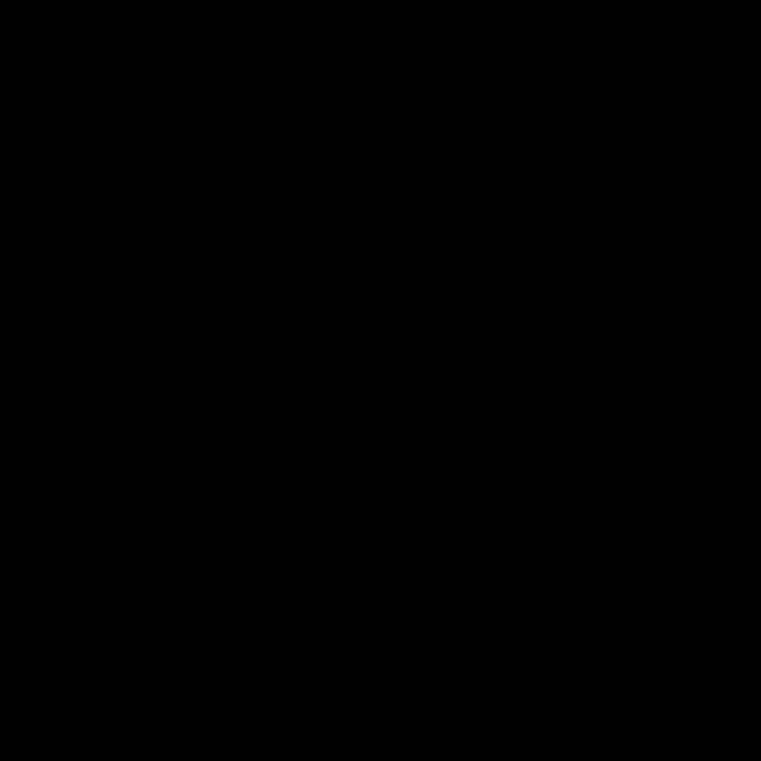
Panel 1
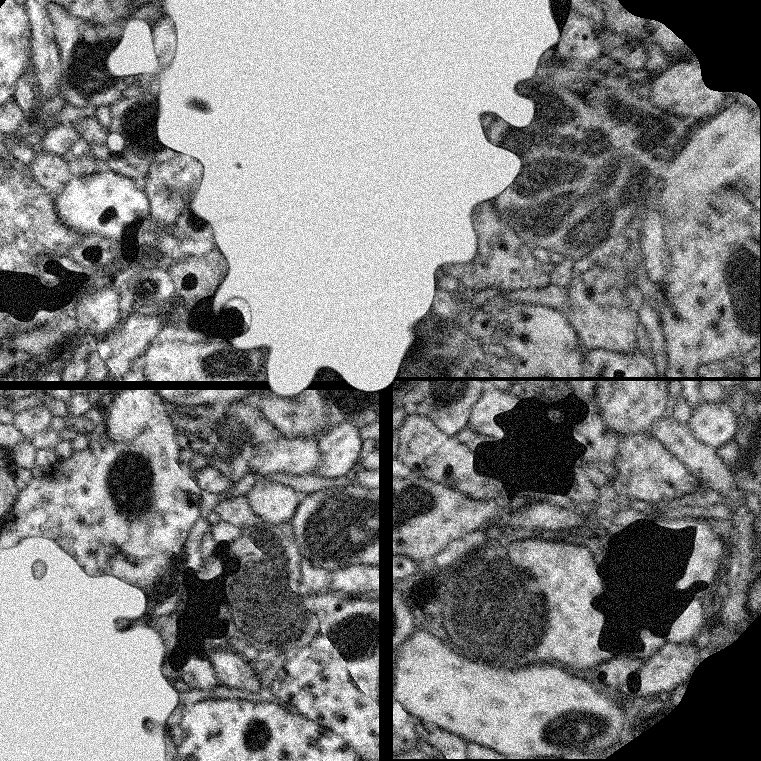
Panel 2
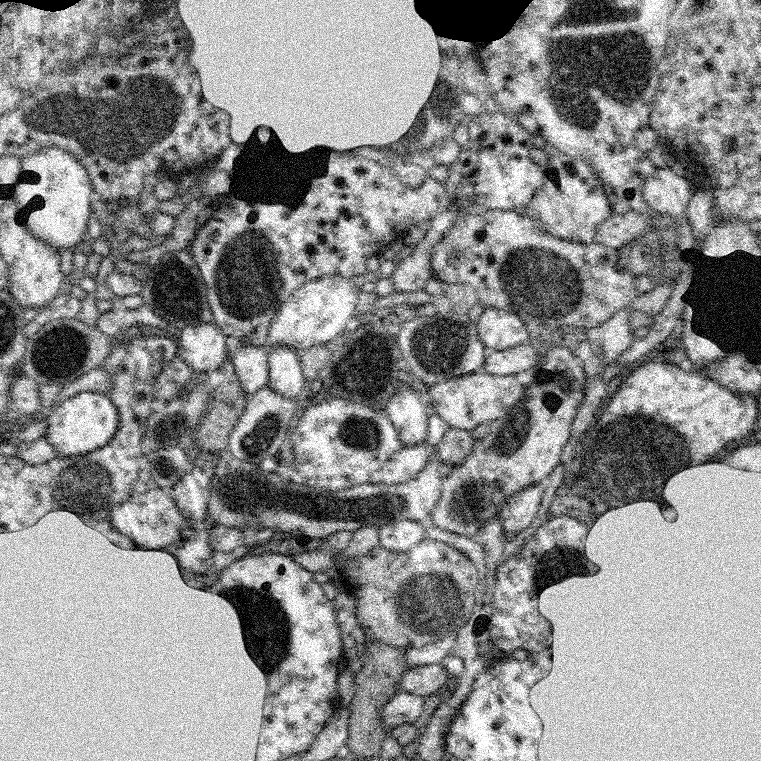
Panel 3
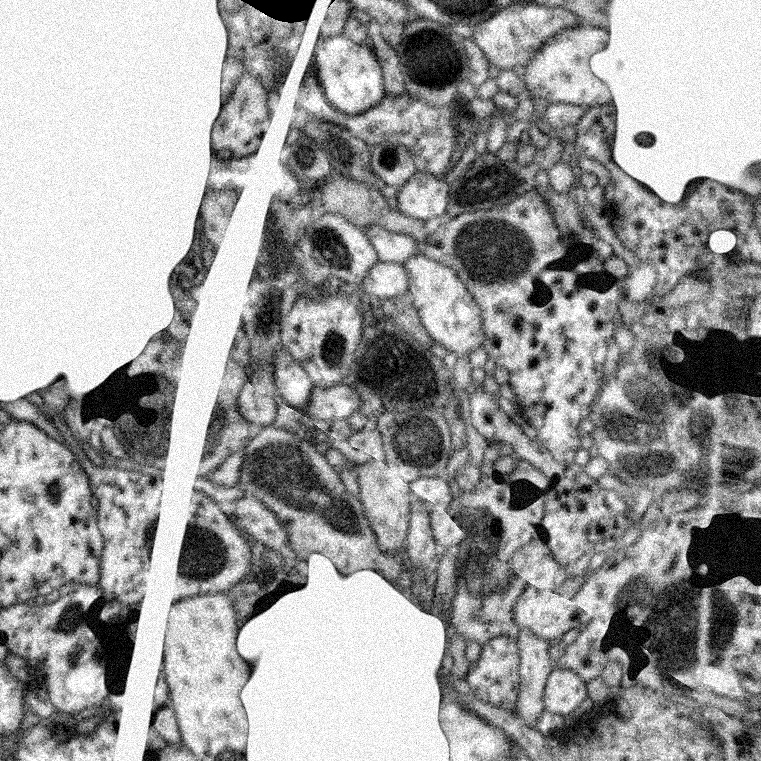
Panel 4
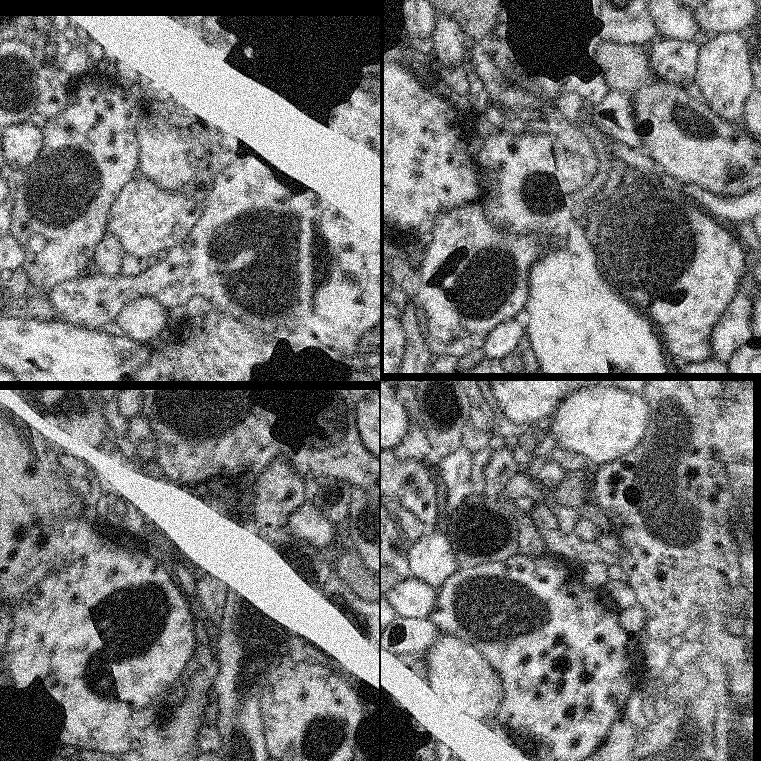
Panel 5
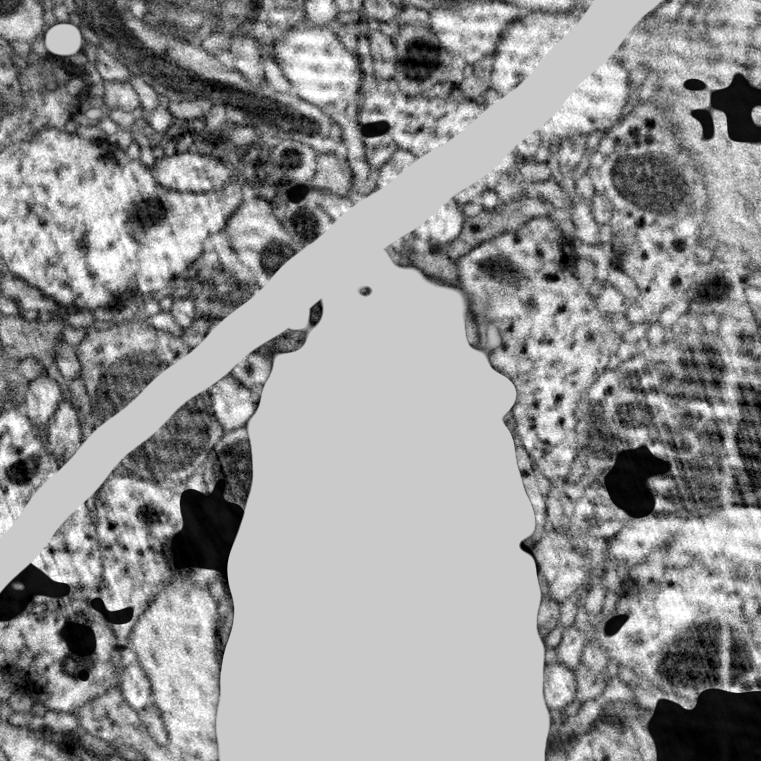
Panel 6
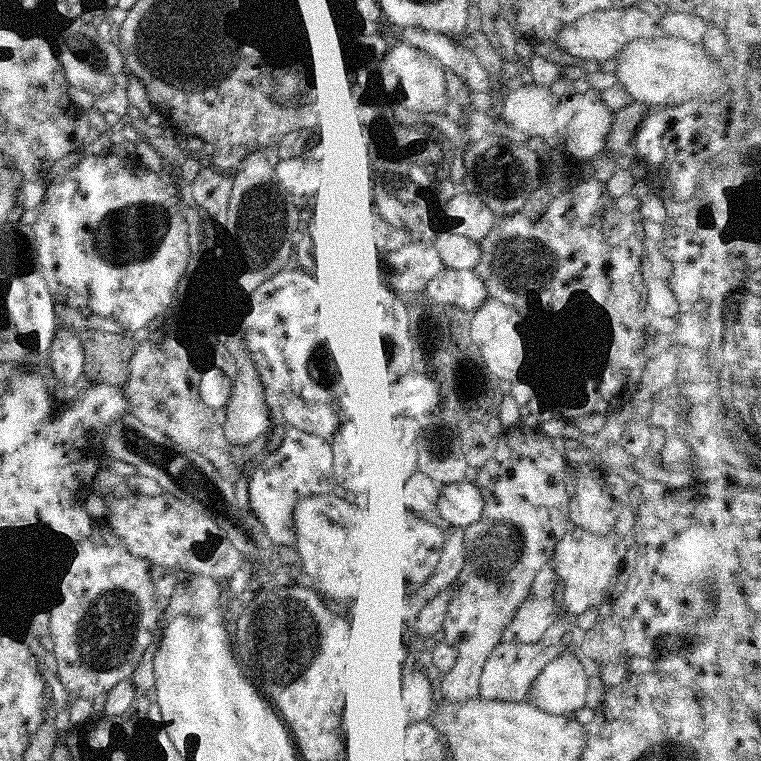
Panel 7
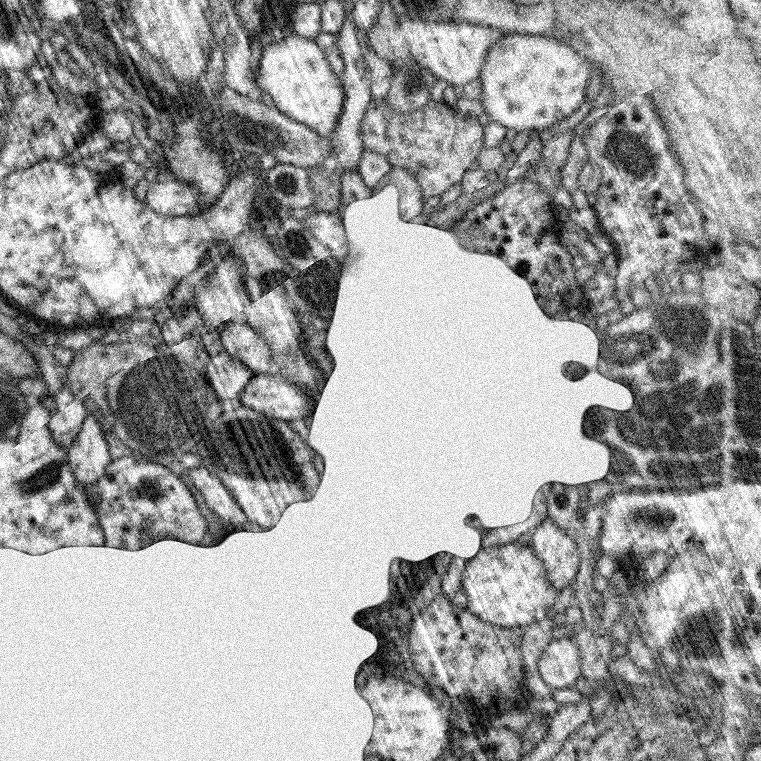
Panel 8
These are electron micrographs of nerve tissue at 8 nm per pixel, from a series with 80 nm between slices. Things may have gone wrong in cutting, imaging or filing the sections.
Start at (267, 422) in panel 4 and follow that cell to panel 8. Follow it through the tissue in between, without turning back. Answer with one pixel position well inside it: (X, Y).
(229, 378)

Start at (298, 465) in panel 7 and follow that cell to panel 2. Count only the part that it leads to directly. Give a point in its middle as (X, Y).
(352, 579)

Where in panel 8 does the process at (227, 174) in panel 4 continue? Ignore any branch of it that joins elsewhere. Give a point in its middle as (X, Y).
(172, 198)

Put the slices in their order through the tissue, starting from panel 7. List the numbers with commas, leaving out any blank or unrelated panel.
7, 5, 3, 4, 2, 6, 8

